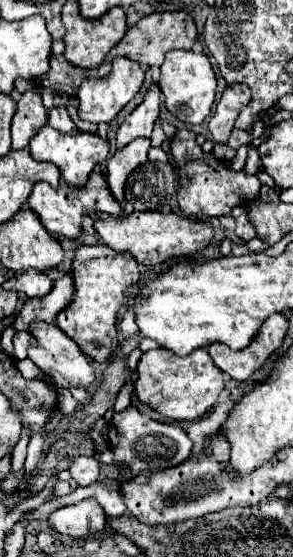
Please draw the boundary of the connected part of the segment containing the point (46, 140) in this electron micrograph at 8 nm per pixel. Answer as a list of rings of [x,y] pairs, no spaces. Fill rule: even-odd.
[[[46,126],[42,128],[28,144],[30,154],[34,160],[38,162],[52,162],[60,168],[60,174],[64,178],[66,184],[74,184],[74,186],[82,186],[88,180],[88,174],[94,170],[94,166],[102,160],[106,160],[108,156],[108,140],[100,138],[98,134],[76,134],[76,136],[68,136],[62,132],[56,132],[54,128]]]

